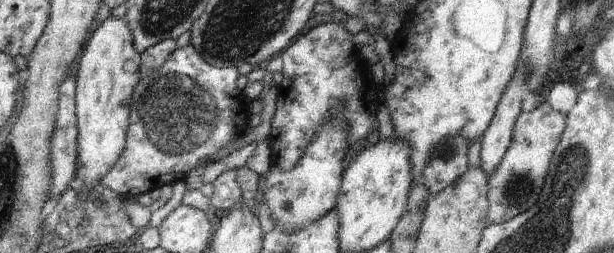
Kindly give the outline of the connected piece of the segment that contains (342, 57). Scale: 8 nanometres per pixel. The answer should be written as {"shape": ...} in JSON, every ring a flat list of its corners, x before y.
{"shape":[[323,23,307,34,299,35,279,56,282,59,283,79,277,85,279,96,275,117,268,138,280,152,272,150,271,165,280,170,292,170,307,146,315,139,319,128,333,117,342,116,347,123,347,144,351,147,367,140,368,134,378,130,376,114,379,103,379,86,368,72,366,62,356,52,353,34,341,23]]}

